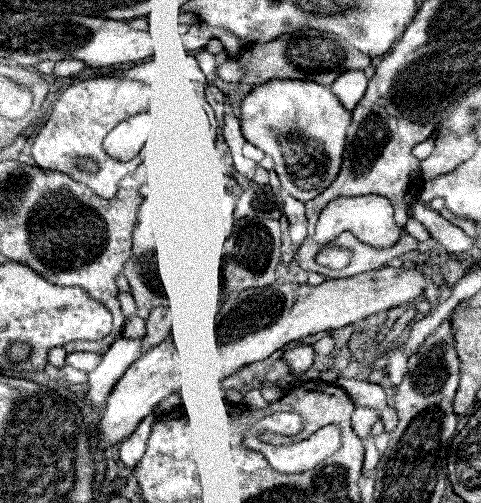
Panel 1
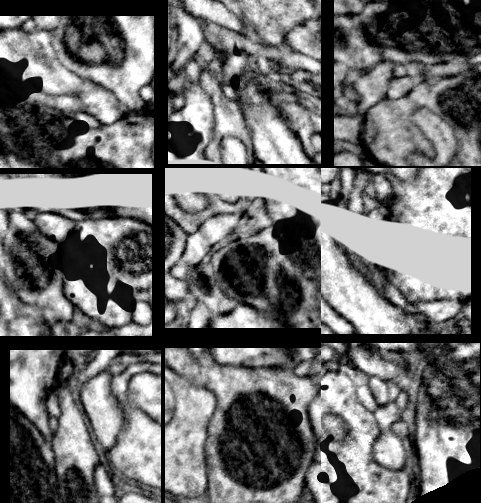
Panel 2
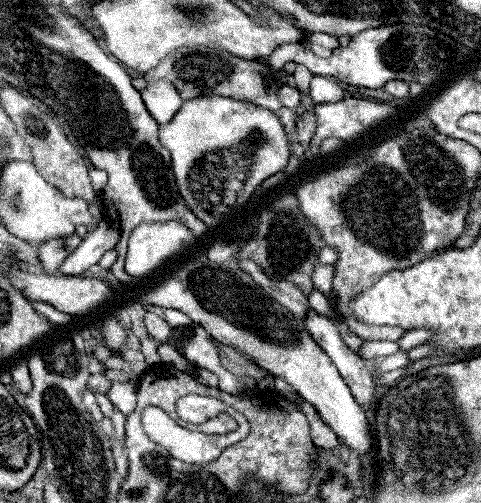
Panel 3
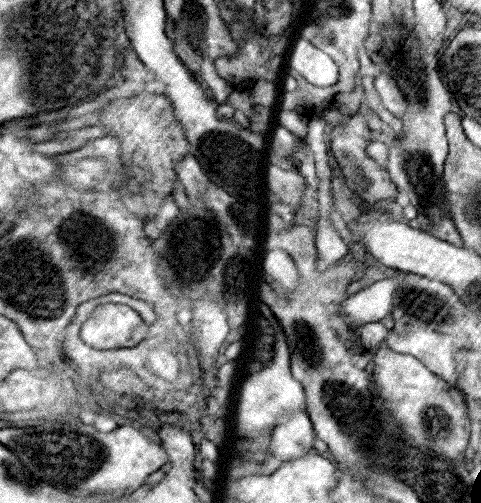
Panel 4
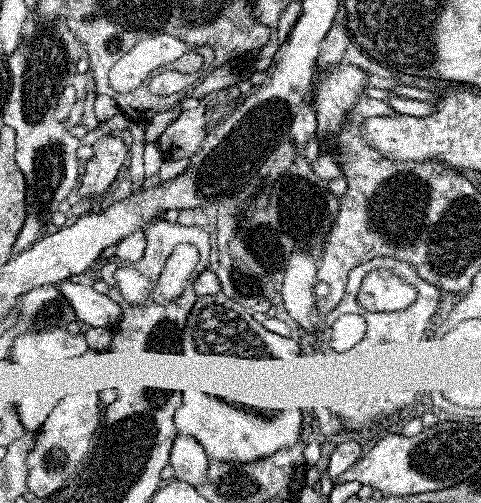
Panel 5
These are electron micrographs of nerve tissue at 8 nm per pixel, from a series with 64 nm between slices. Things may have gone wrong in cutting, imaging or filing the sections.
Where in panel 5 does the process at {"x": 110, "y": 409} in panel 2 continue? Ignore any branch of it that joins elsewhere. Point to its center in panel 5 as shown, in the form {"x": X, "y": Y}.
{"x": 345, "y": 454}

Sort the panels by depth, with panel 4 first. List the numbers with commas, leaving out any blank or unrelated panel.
4, 5, 3, 1, 2

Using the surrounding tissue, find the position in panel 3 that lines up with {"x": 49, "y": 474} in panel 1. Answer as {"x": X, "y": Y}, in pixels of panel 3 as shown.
{"x": 406, "y": 461}

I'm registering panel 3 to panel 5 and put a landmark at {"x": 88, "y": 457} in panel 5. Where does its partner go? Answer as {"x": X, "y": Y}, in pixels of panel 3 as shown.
{"x": 63, "y": 116}

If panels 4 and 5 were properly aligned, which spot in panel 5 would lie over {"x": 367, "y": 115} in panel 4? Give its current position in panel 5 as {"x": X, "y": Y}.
{"x": 87, "y": 121}

